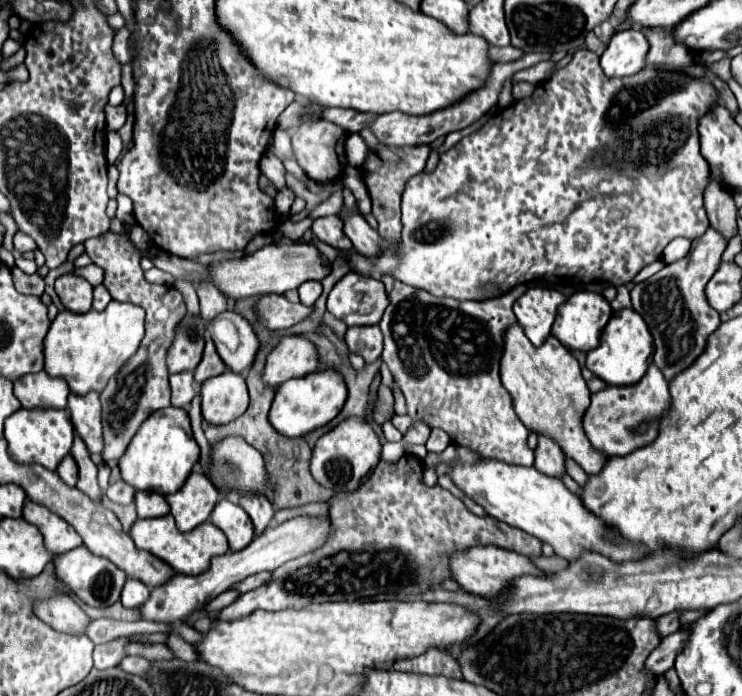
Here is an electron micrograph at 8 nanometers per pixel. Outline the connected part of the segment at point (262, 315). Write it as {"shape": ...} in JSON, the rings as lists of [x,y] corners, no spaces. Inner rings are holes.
{"shape":[[[263,295],[257,303],[257,315],[265,329],[277,331],[293,327],[305,321],[315,307],[307,307],[303,303],[289,303],[283,295]]]}

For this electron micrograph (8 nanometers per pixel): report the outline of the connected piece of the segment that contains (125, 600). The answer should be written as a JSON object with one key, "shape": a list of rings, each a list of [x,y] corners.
{"shape":[[[129,577],[125,587],[123,587],[123,593],[121,593],[121,603],[127,609],[139,609],[149,599],[149,593],[151,591],[149,591],[147,585],[143,585],[141,581]]]}

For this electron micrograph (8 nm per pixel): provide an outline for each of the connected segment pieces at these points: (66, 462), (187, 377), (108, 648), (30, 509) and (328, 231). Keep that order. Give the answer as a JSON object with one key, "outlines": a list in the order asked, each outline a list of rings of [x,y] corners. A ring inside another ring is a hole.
{"outlines":[[[[65,455],[63,457],[63,461],[59,463],[59,467],[57,467],[57,473],[59,473],[59,477],[67,483],[67,485],[75,485],[77,483],[77,463],[73,461],[73,457],[71,455]]],[[[177,373],[169,377],[171,383],[171,405],[175,407],[187,407],[191,399],[195,397],[193,391],[193,373]]],[[[125,637],[115,639],[111,643],[103,643],[97,645],[93,651],[93,661],[97,669],[109,669],[109,667],[117,667],[121,663],[121,659],[125,657],[125,645],[129,641]]],[[[27,501],[23,507],[23,519],[41,531],[45,547],[51,555],[63,555],[65,551],[71,551],[83,543],[75,529],[45,505]]],[[[337,215],[315,219],[311,231],[315,233],[317,239],[325,241],[327,245],[331,245],[331,247],[335,247],[339,251],[349,251],[353,247],[349,237],[343,233],[343,221]]]]}

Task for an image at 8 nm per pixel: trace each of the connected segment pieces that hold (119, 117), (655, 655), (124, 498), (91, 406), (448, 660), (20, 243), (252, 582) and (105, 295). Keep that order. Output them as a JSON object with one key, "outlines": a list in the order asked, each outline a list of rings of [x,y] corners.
{"outlines":[[[[107,105],[107,107],[105,107],[105,117],[107,117],[107,121],[105,121],[105,123],[107,123],[107,129],[109,129],[109,131],[117,131],[117,129],[123,127],[127,113],[125,113],[125,107],[123,107],[123,105],[119,105],[119,107]]],[[[679,629],[677,633],[661,639],[657,649],[653,649],[653,653],[645,659],[645,671],[655,673],[655,675],[667,673],[673,667],[673,661],[677,657],[677,653],[683,649],[685,639],[687,639],[687,631],[683,631],[683,629]]],[[[117,481],[117,483],[113,483],[113,485],[109,485],[109,489],[105,491],[105,495],[111,499],[111,501],[115,501],[115,503],[121,503],[121,505],[129,505],[129,503],[133,503],[133,499],[135,499],[135,489],[131,487],[131,485],[127,485],[125,481]]],[[[69,393],[67,399],[67,411],[71,415],[71,423],[77,431],[77,435],[87,445],[89,453],[101,453],[101,403],[99,393],[87,393],[87,395],[75,395]]],[[[441,649],[427,651],[421,657],[411,657],[411,659],[397,661],[393,665],[393,669],[403,671],[403,673],[443,675],[443,677],[449,677],[449,679],[463,679],[459,663],[447,651],[441,651]]],[[[17,231],[15,237],[13,237],[13,245],[19,253],[25,253],[25,251],[35,251],[37,249],[37,243],[23,231]]],[[[263,571],[263,573],[257,573],[257,575],[251,575],[251,577],[247,577],[245,581],[239,581],[239,583],[237,583],[237,585],[233,585],[231,589],[235,589],[237,593],[245,593],[245,591],[251,591],[251,589],[257,589],[257,587],[261,587],[265,581],[269,581],[269,577],[271,577],[271,573]]],[[[97,285],[97,287],[93,289],[93,309],[95,309],[95,311],[103,311],[109,301],[111,301],[109,291],[107,291],[103,285]]]]}

